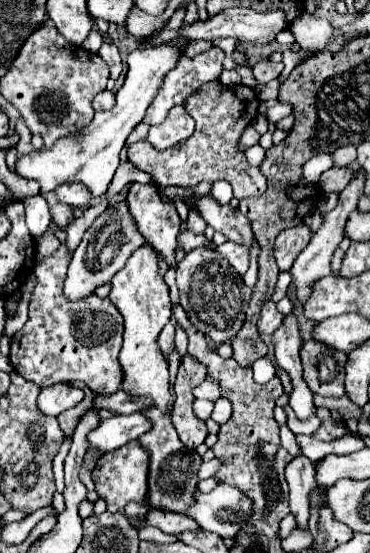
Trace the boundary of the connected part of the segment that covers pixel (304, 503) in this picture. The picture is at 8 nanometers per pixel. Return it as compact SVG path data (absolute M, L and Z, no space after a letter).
M301 454L293 458L285 468L285 480L289 484L289 510L301 528L309 522L309 494L317 488L315 466Z

